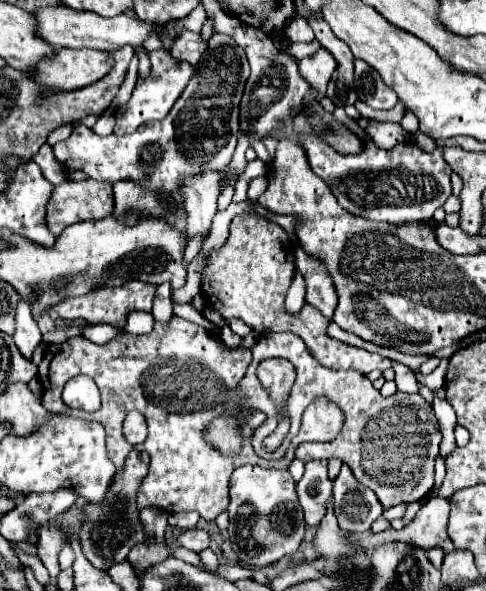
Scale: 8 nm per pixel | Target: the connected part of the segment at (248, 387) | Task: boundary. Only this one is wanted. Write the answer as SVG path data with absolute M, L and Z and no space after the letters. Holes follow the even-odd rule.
M278 332L270 336L258 336L254 348L252 348L252 362L246 370L246 376L242 378L238 390L242 390L246 396L256 396L254 404L266 412L268 420L254 430L252 434L252 448L254 452L264 460L278 460L282 458L292 438L298 434L301 425L302 414L310 402L316 398L328 398L332 404L336 404L344 414L344 424L340 434L332 442L304 442L296 448L296 458L302 462L318 460L318 458L340 458L346 462L356 480L378 496L382 508L392 508L402 502L420 502L434 486L434 458L438 454L440 444L440 430L436 416L432 408L424 402L420 394L404 394L396 392L390 398L382 398L380 392L372 386L372 382L362 376L360 372L340 372L326 368L314 360L314 356L308 352L302 338L298 338L292 332ZM266 358L286 358L296 368L296 380L290 390L288 402L284 410L274 410L274 402L268 396L268 390L260 384L256 376L256 368ZM280 414L286 414L290 418L290 430L284 440L284 444L268 454L262 448L262 440L272 434L280 422Z

